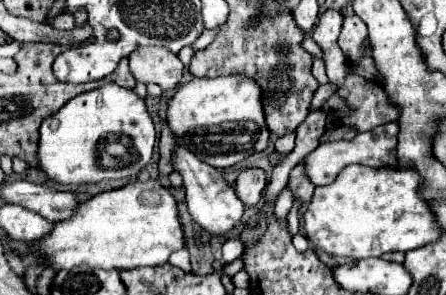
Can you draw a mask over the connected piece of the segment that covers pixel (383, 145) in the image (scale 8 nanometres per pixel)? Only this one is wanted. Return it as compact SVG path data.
M384 123L372 131L358 133L352 141L330 141L330 143L320 143L312 153L304 157L304 171L308 173L308 179L314 185L328 185L330 181L336 179L336 175L350 163L360 163L368 167L396 167L396 135L398 135L398 125L394 123Z

